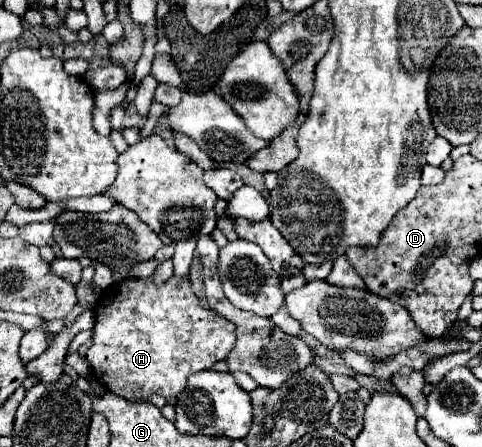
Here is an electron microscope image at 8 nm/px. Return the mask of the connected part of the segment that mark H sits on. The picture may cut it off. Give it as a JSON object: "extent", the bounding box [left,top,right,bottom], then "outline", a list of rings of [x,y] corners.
{"extent":[87,276,235,402],"outline":[[[171,276],[169,280],[157,284],[149,278],[127,278],[123,282],[111,284],[99,296],[95,308],[93,344],[87,350],[87,360],[91,364],[93,376],[113,394],[129,402],[149,402],[149,396],[159,394],[163,398],[173,398],[183,392],[187,378],[195,372],[211,368],[215,362],[225,360],[233,350],[235,328],[223,316],[213,314],[211,308],[203,308],[195,296],[189,278],[181,280]]]}

